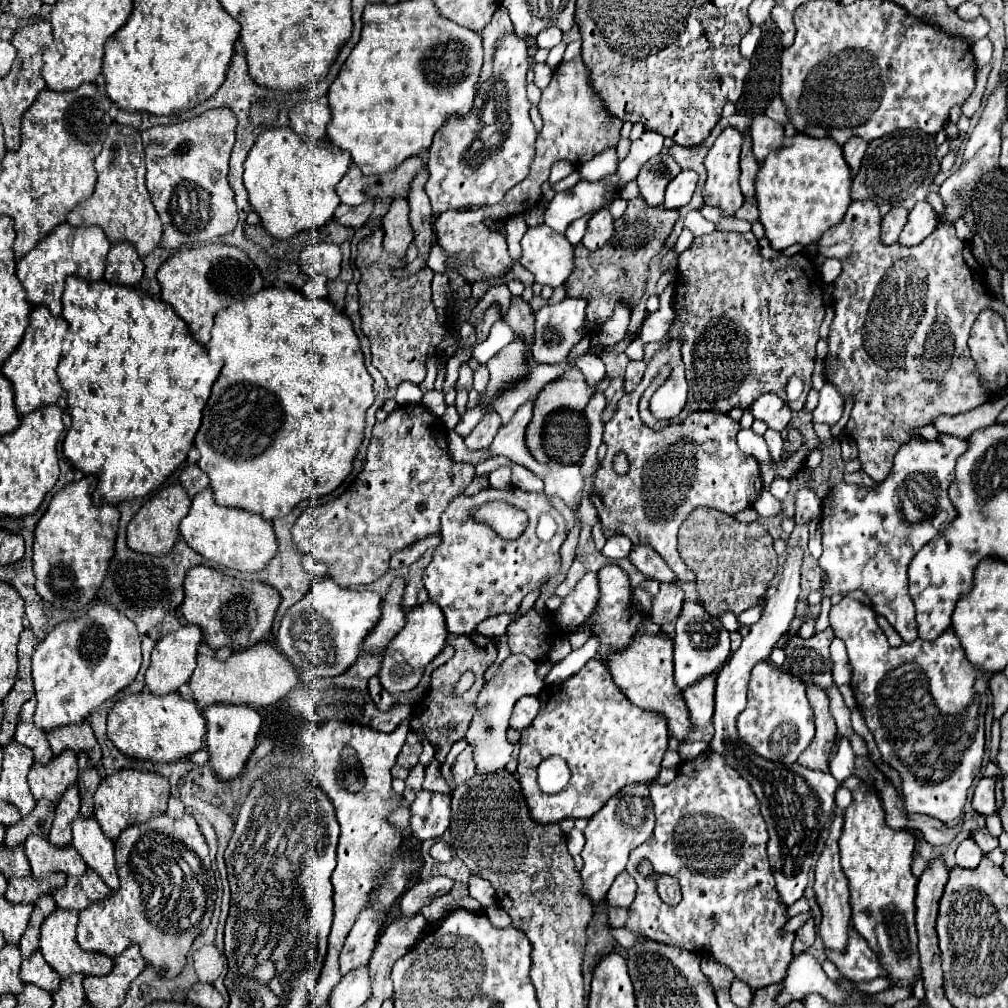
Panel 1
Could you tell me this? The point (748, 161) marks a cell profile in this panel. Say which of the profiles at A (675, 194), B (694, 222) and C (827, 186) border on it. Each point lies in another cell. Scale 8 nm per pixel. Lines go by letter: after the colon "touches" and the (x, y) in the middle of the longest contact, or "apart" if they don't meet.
A: apart
B: apart
C: touches (754, 183)

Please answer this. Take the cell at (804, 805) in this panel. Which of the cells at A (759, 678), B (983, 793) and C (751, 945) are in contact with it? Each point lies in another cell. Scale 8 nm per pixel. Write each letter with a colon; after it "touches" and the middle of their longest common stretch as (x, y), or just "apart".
A: touches (741, 713)
B: apart
C: touches (761, 817)

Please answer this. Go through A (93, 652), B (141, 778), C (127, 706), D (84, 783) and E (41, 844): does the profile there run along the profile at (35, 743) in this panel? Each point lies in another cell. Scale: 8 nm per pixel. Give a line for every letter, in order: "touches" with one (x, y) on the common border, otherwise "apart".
A: touches (33, 717)
B: apart
C: apart
D: apart
E: apart

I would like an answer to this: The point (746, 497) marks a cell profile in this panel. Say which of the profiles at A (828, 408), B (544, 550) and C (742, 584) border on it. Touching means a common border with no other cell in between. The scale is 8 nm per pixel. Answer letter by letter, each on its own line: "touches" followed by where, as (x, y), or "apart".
A: apart
B: apart
C: touches (679, 528)

